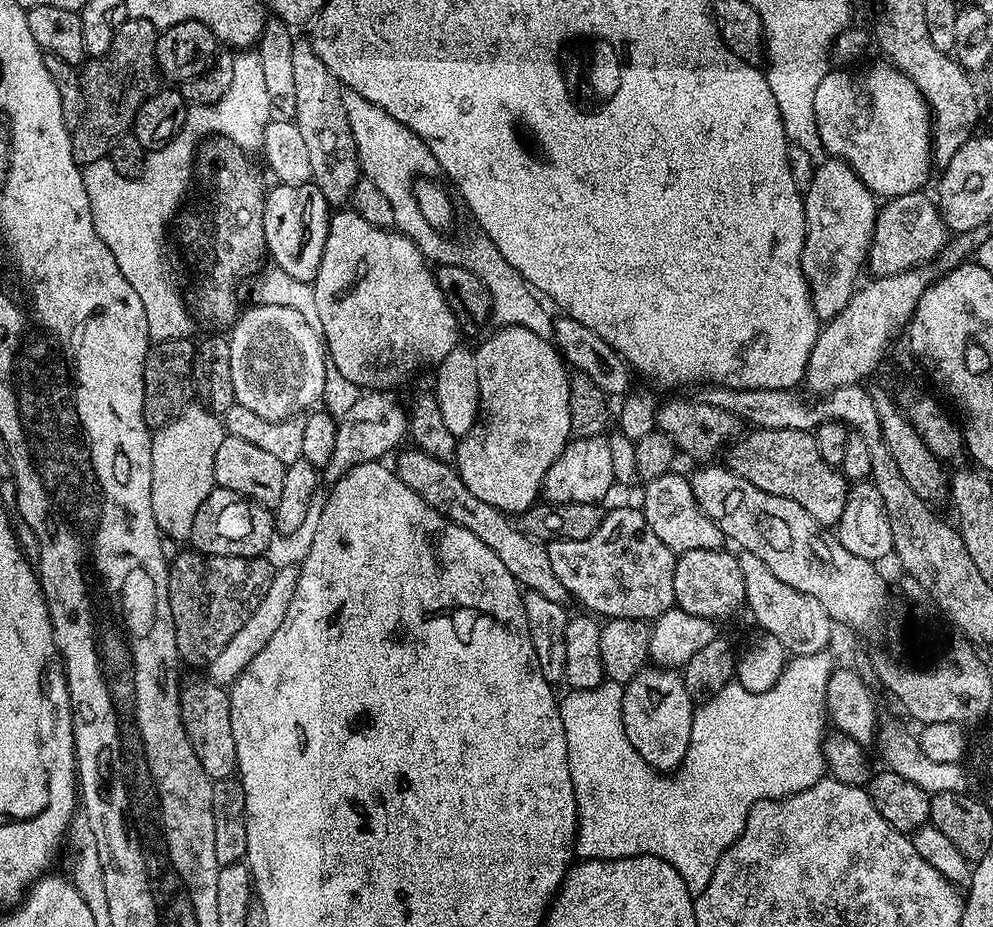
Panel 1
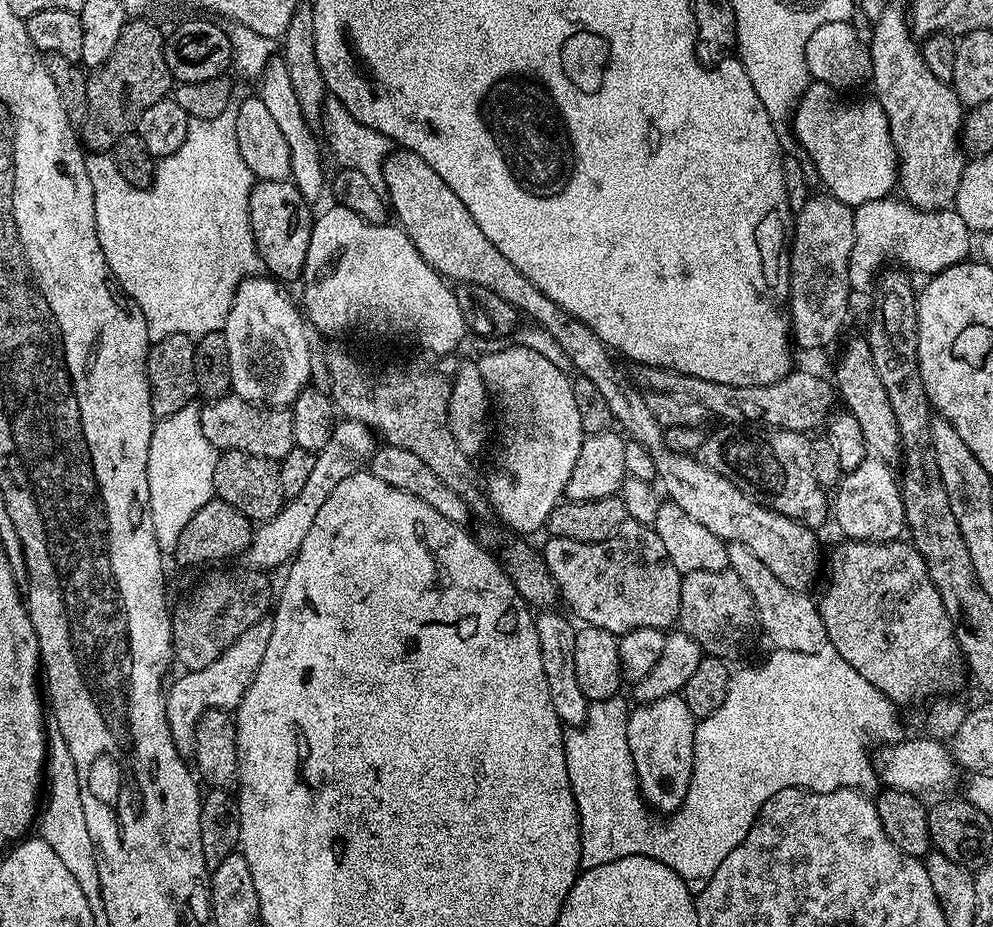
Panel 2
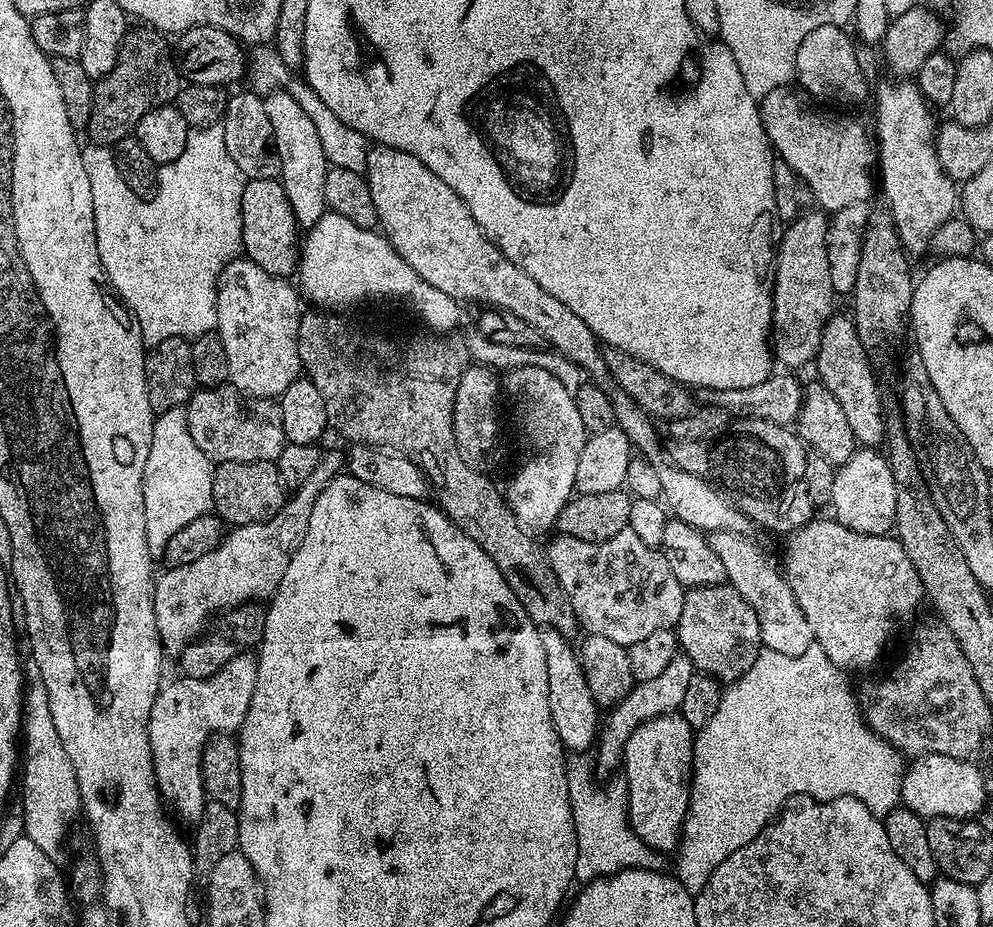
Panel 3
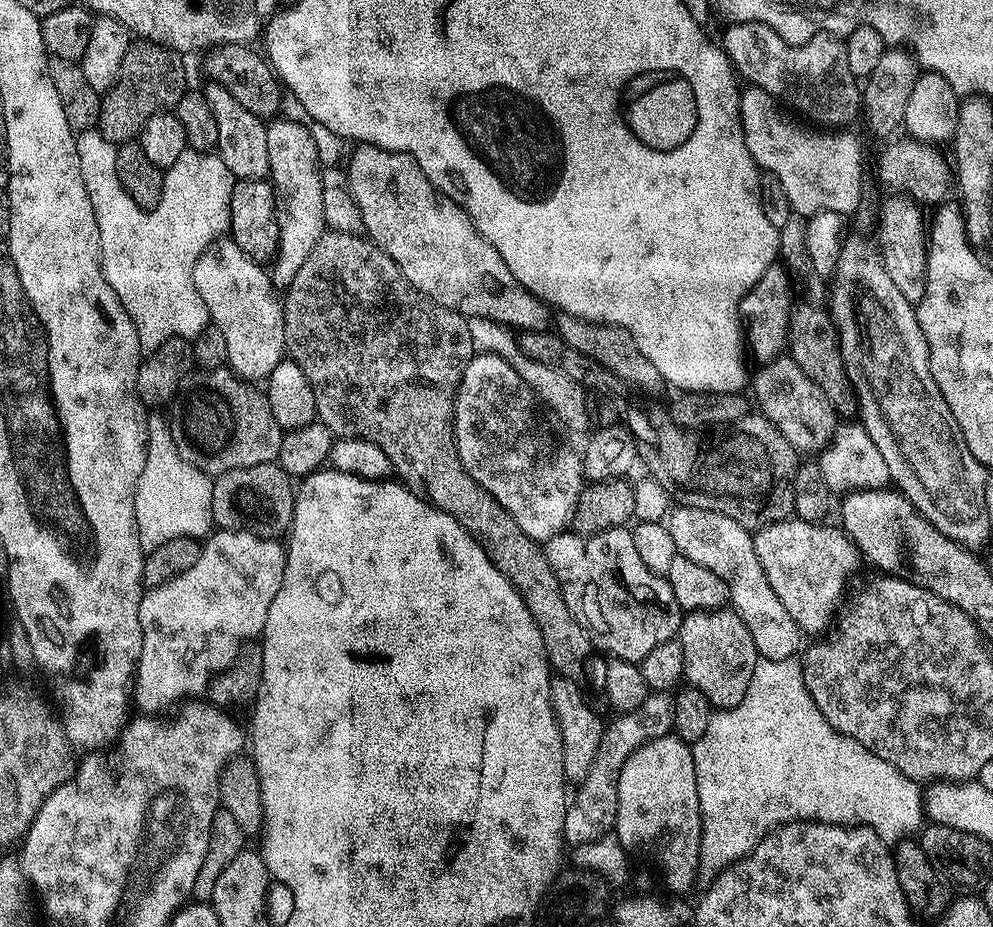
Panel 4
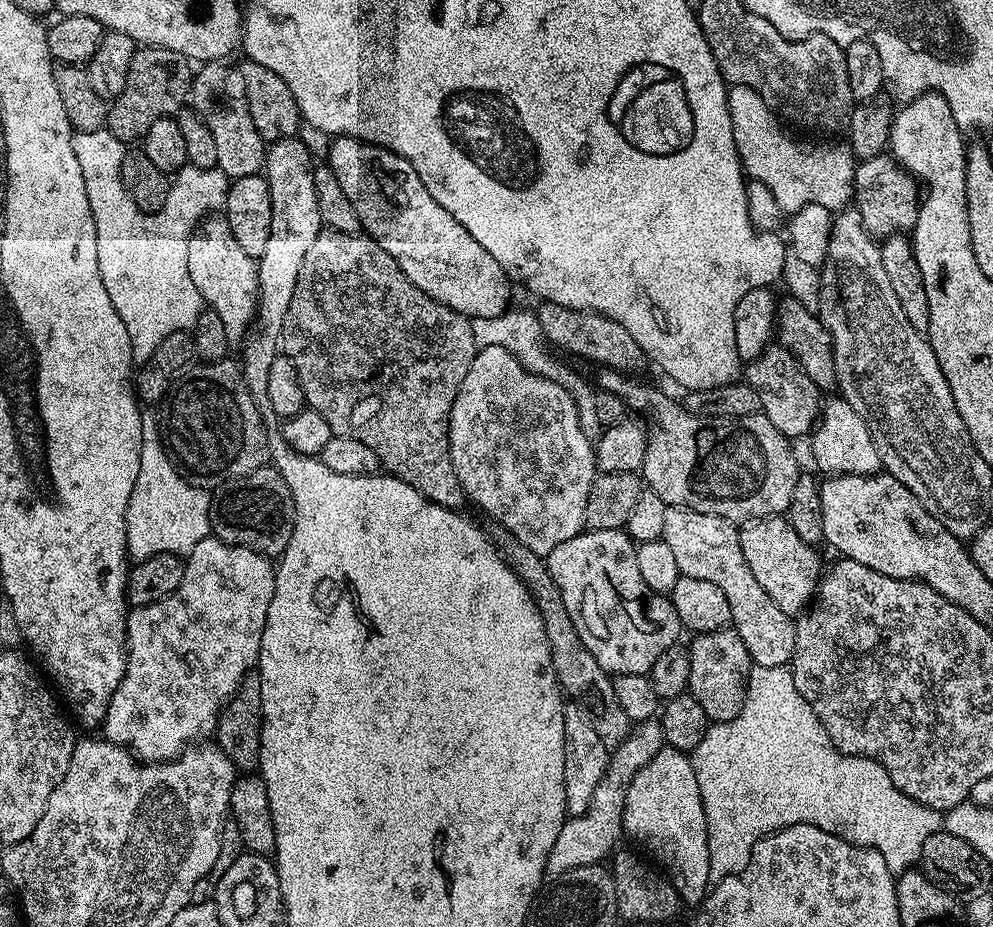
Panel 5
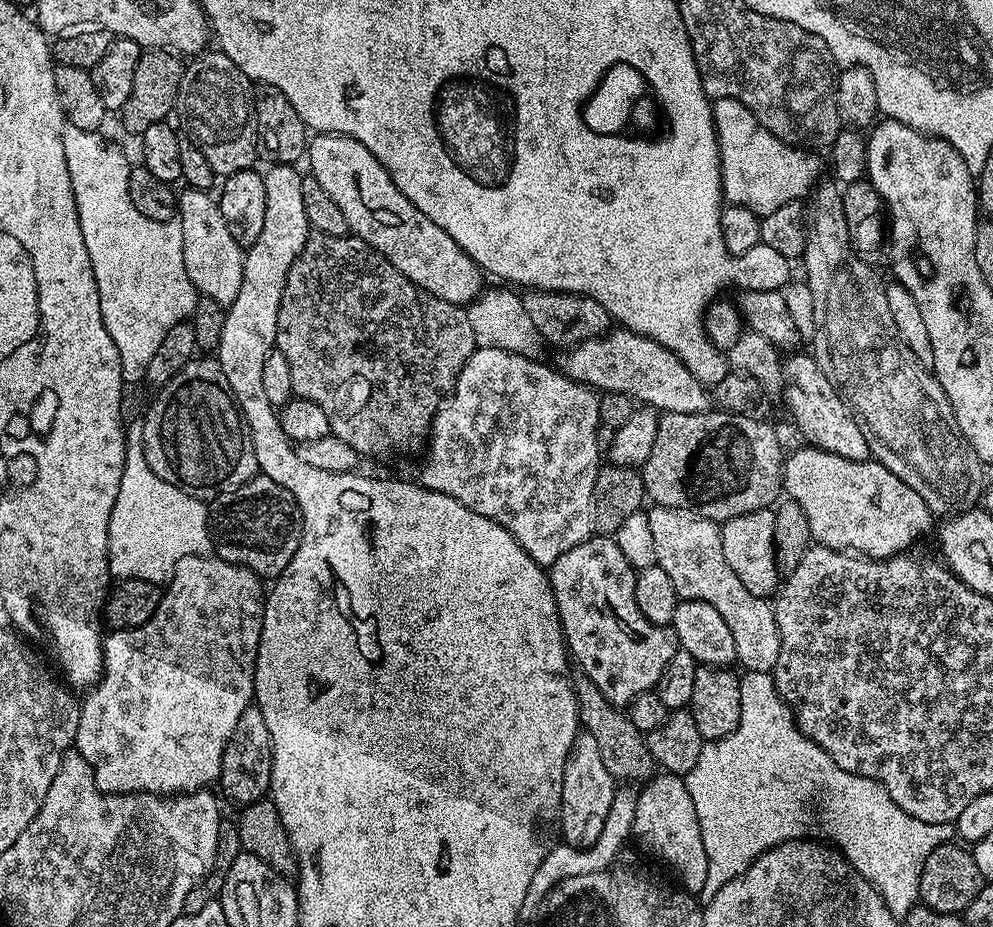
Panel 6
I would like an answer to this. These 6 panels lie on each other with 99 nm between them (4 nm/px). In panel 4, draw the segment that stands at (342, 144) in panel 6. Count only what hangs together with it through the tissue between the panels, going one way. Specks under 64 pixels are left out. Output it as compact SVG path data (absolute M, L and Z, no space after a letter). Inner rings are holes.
M357 143L356 148L346 160L348 185L350 194L354 194L354 202L358 202L358 210L362 210L364 232L372 243L380 247L383 252L402 270L402 274L423 296L429 300L446 306L450 310L462 315L475 318L481 316L484 320L493 320L496 324L509 324L520 332L543 332L549 327L549 305L538 299L514 274L510 274L510 266L502 262L502 254L486 242L486 238L476 229L476 224L466 214L464 208L454 203L448 196L435 188L422 174L418 162L410 158L405 152L391 152L379 148L376 144Z

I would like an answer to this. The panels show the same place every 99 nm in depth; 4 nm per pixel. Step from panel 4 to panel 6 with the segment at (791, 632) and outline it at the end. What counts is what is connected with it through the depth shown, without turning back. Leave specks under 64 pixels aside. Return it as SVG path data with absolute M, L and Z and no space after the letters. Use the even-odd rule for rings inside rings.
M652 506L647 509L650 534L654 537L656 564L669 574L680 600L710 602L722 614L730 634L734 634L736 658L741 669L771 672L778 662L780 635L775 607L765 597L750 594L722 554L722 538L717 521L701 520L677 508Z

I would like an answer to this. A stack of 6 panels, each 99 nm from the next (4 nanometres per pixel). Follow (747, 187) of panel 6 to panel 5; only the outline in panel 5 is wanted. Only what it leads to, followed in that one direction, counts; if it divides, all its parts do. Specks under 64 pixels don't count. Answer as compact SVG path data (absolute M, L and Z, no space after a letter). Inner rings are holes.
M733 84L728 90L730 122L734 126L734 146L748 180L757 180L770 188L781 213L791 214L802 206L817 204L830 210L849 207L857 159L847 143L803 144L784 132L781 117L750 86Z

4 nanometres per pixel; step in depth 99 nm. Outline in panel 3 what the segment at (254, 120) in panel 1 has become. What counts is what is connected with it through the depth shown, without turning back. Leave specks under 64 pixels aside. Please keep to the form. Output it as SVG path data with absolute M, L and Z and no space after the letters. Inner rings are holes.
M223 123L215 124L209 128L191 129L186 138L186 150L174 158L174 162L159 165L158 187L151 198L141 198L137 193L122 182L122 174L118 174L116 158L111 147L103 144L85 143L80 149L82 154L82 166L86 170L86 178L90 178L90 194L94 198L94 230L96 231L96 245L100 261L104 267L104 274L108 277L108 283L112 285L112 291L124 301L129 312L136 317L138 326L144 335L145 345L151 346L158 342L166 342L166 338L195 338L213 331L216 326L216 286L221 272L230 261L237 259L242 252L242 190L246 183L246 177L238 166L234 166L234 158L230 158L230 150L226 150L226 138L224 137Z

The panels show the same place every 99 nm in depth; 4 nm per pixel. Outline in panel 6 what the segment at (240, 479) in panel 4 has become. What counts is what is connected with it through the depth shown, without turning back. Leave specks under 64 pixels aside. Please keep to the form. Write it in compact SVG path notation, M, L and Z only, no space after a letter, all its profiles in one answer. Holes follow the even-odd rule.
M257 474L241 488L233 488L225 500L225 504L213 503L208 510L208 531L215 555L249 568L261 578L280 576L290 566L304 529L300 507L290 490L278 486L269 476Z

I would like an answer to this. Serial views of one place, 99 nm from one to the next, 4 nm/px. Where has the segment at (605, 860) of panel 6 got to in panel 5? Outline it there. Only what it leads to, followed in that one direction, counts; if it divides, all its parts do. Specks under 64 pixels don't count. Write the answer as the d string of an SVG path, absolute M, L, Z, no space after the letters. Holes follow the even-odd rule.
M659 719L641 720L629 731L627 738L609 755L602 782L598 782L594 789L594 796L590 798L590 806L584 815L568 816L562 830L558 830L558 838L554 838L554 846L548 855L546 872L549 877L555 878L578 866L601 863L605 859L603 856L607 857L617 847L615 844L624 836L626 790L634 774L638 774L638 770L642 770L642 766L646 766L646 762L650 762L650 758L654 758L654 754L663 747L664 735Z

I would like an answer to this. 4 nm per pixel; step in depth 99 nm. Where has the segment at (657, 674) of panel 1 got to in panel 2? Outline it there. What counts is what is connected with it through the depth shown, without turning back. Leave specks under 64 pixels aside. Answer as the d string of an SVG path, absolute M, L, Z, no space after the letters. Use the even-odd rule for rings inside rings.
M667 696L648 704L637 703L628 713L626 738L640 780L640 794L645 805L660 814L674 813L682 806L694 766L694 738L691 734L680 736L676 729L676 704L678 708L676 696Z

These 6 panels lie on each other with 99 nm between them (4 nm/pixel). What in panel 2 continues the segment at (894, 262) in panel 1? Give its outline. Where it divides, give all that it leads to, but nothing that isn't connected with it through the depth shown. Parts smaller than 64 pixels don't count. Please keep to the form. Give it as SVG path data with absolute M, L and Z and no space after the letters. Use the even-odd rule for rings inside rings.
M885 198L883 200L871 200L859 205L855 209L852 221L854 222L854 240L852 242L852 256L848 259L848 279L860 284L864 284L872 276L872 271L879 266L883 260L888 260L891 256L900 256L900 260L905 269L913 268L916 272L928 272L935 274L946 270L955 264L965 263L969 259L968 251L973 251L974 233L971 228L962 222L962 214L958 214L955 207L938 208L934 212L921 212L913 204L909 204L903 198Z

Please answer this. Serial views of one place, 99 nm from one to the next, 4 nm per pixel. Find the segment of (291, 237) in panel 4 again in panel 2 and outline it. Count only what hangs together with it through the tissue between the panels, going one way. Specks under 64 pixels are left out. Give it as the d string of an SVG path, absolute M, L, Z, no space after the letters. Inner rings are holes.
M283 59L269 60L263 72L259 73L259 84L260 101L266 105L266 110L270 110L278 130L282 130L282 138L286 138L286 146L290 146L290 179L304 195L305 200L315 202L326 192L326 172L324 176L324 164L320 161L320 144L312 133L313 125L302 114L302 106L298 106L298 94L294 94L294 82L290 82L290 70L286 70Z

